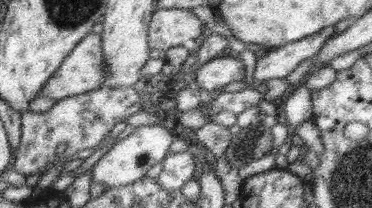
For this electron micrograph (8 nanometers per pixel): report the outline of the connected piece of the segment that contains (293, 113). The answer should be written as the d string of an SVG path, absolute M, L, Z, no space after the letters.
M303 82L295 86L289 94L287 101L279 105L282 120L289 128L290 135L296 130L297 125L305 122L312 114L311 91Z

